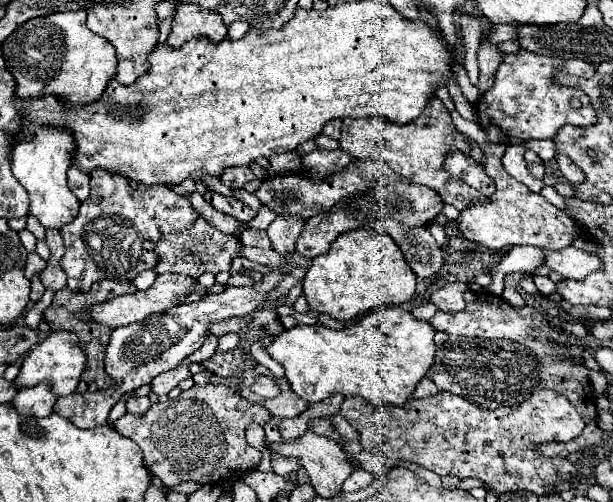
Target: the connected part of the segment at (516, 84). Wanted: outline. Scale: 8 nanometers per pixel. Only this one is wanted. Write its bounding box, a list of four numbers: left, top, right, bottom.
[476,49,596,143]

